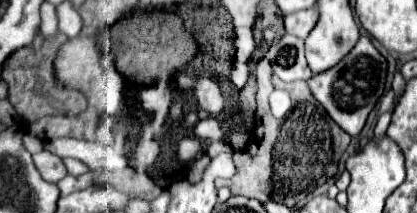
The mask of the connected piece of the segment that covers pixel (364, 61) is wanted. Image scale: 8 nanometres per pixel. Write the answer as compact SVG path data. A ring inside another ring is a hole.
M365 34L359 38L355 48L331 70L325 70L323 74L317 74L307 80L311 92L315 98L325 106L325 110L331 114L331 118L351 136L357 136L371 110L379 102L379 98L385 92L387 84L387 60L385 56L375 48L371 38Z

